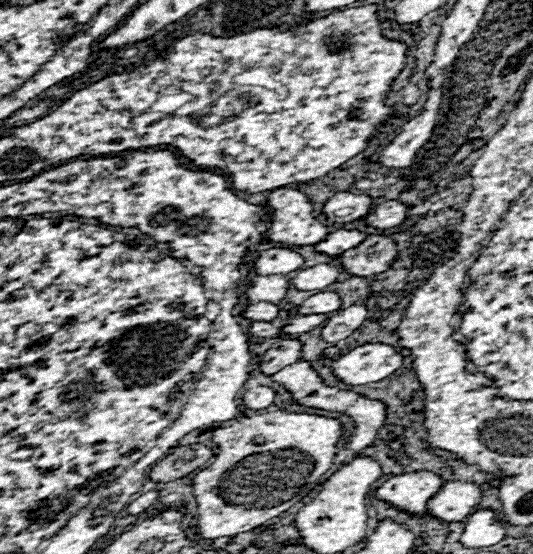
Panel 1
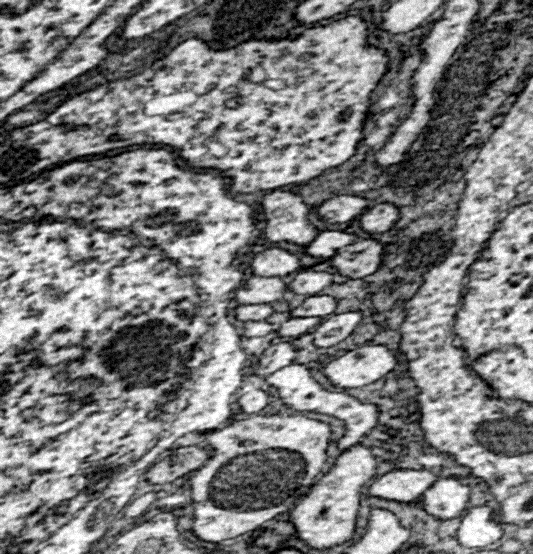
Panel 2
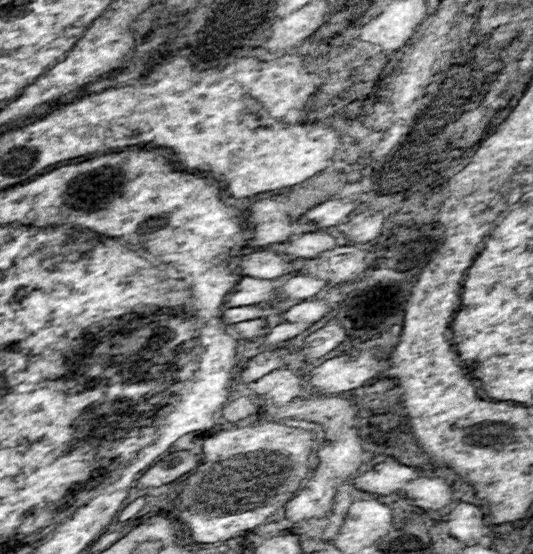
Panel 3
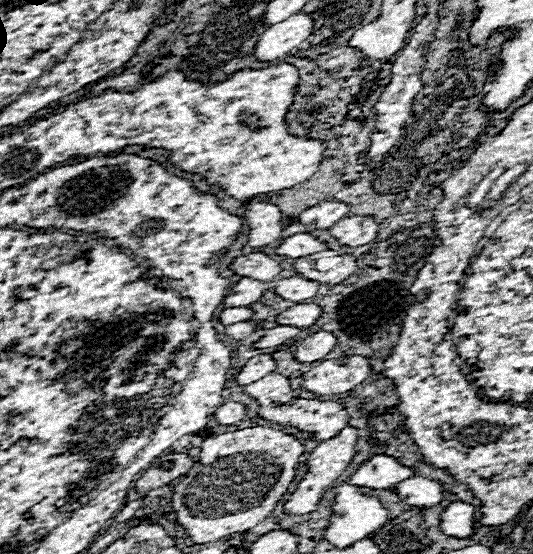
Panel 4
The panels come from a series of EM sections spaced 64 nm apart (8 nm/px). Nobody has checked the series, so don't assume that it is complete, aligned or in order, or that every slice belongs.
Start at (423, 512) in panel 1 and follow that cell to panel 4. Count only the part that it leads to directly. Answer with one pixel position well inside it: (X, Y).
(379, 473)

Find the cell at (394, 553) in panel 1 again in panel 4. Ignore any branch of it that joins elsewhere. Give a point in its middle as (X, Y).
(357, 517)

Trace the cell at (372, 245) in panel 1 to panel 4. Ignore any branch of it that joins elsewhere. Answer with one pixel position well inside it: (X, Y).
(333, 268)

